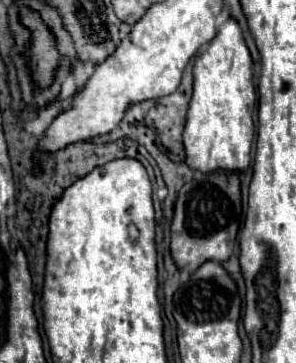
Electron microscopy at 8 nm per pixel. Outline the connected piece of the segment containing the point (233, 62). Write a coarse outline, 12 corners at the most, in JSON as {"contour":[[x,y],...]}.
{"contour":[[229,17],[193,65],[183,145],[201,173],[247,169],[253,59]]}

